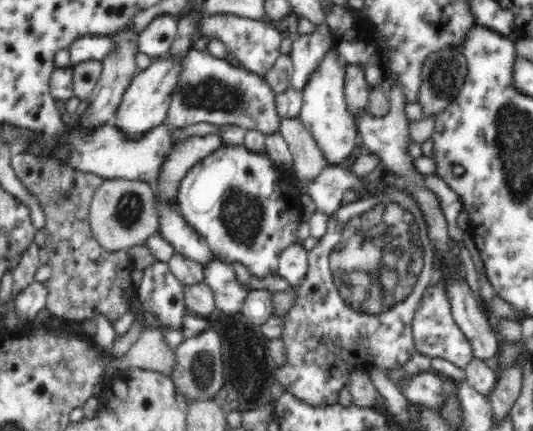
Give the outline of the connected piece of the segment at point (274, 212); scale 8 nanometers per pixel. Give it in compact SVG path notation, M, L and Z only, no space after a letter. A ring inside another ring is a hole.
M225 143L215 150L215 152L203 157L203 160L200 160L197 162L197 164L194 164L194 166L187 171L187 174L185 174L179 184L177 203L178 207L181 209L182 215L187 221L187 224L191 225L191 228L194 228L195 232L203 237L205 243L208 245L208 248L212 251L212 255L215 259L223 261L227 264L239 262L247 267L252 275L261 279L269 275L277 274L281 252L286 250L289 245L300 242L299 238L297 237L297 227L302 222L301 203L295 188L287 177L283 177L281 174L279 174L279 172L277 172L277 168L275 168L275 164L272 163L271 159L269 159L267 156L267 152L255 153L250 151L244 144L235 145L234 143Z

